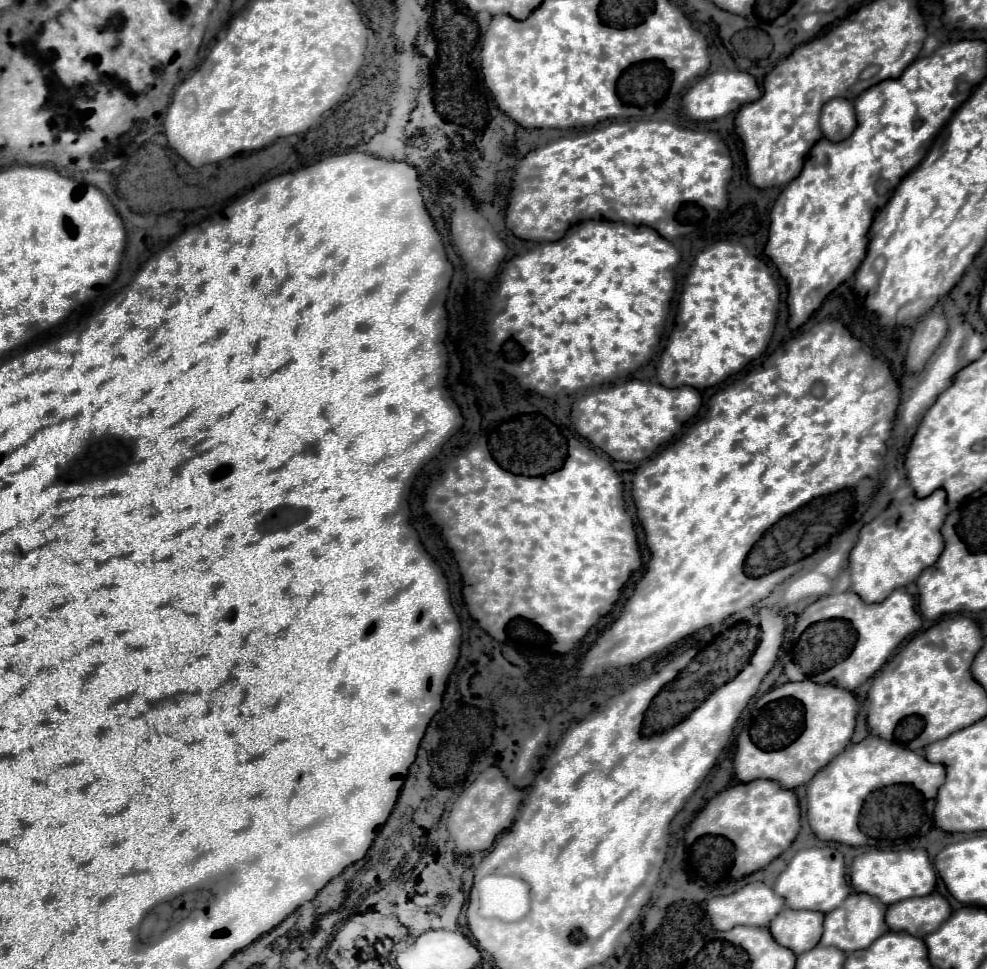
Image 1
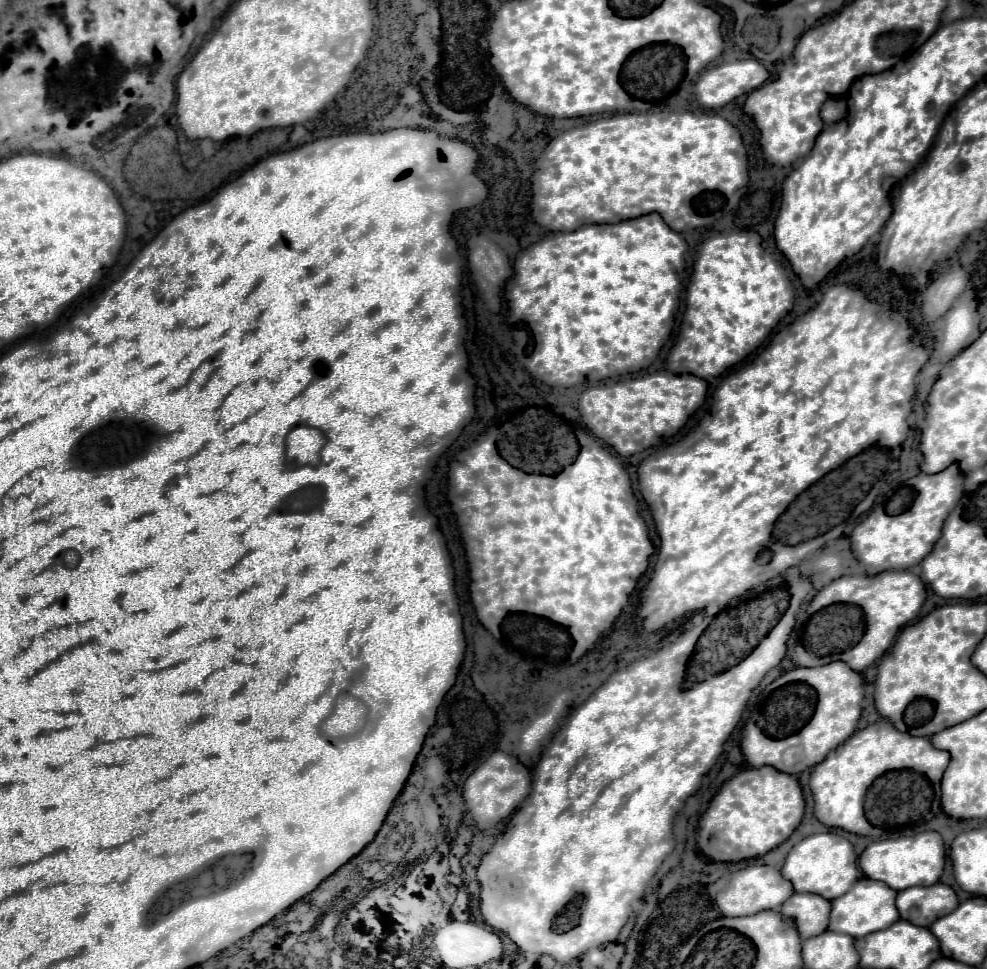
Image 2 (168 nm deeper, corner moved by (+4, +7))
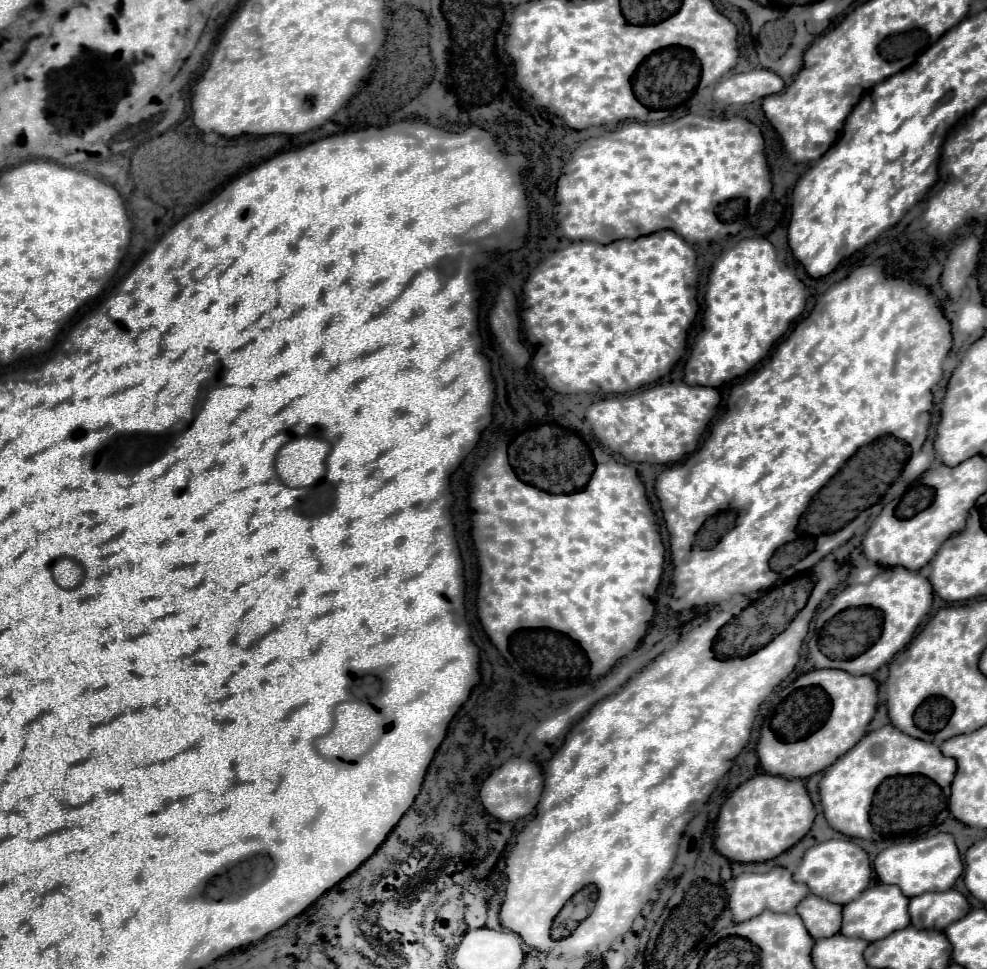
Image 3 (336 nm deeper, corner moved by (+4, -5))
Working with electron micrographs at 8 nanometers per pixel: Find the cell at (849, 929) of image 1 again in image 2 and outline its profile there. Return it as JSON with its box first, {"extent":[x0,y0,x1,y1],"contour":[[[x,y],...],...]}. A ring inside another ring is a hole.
{"extent":[830,878,900,938],"contour":[[[860,878],[850,892],[836,898],[832,902],[832,914],[830,914],[830,926],[832,932],[850,934],[852,938],[862,938],[870,932],[878,932],[882,928],[888,928],[896,920],[900,920],[898,908],[896,908],[896,890],[892,890],[888,884],[882,884],[880,880]]]}

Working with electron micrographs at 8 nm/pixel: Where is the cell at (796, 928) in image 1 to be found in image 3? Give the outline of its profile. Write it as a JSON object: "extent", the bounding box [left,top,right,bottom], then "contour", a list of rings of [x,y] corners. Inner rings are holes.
{"extent":[796,896,842,940],"contour":[[[806,896],[798,904],[796,914],[802,918],[808,934],[814,940],[838,934],[842,924],[842,906],[830,904],[828,900],[822,900],[818,896]]]}

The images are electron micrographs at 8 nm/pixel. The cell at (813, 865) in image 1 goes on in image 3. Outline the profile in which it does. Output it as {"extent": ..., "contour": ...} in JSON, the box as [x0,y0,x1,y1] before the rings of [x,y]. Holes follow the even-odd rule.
{"extent":[792,840,872,906],"contour":[[[828,840],[808,848],[802,862],[792,874],[796,882],[808,886],[810,894],[840,906],[848,904],[850,900],[856,900],[870,884],[870,876],[872,876],[872,864],[868,860],[868,854],[850,840]]]}

